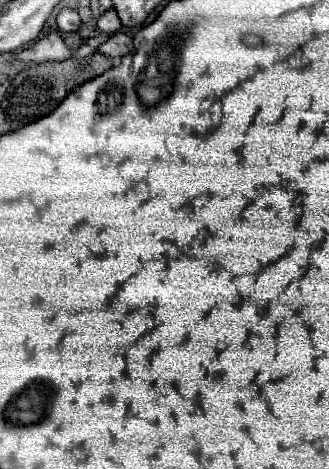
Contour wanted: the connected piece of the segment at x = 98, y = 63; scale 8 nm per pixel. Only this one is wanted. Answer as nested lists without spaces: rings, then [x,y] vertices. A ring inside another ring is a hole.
[[[96,51],[88,57],[72,57],[72,59],[60,61],[60,63],[40,63],[40,65],[34,65],[34,67],[20,71],[16,75],[16,79],[12,81],[12,85],[8,87],[4,101],[2,101],[10,129],[18,129],[26,123],[32,123],[32,121],[52,113],[74,87],[102,75],[112,65],[114,65],[114,61],[110,57]]]

